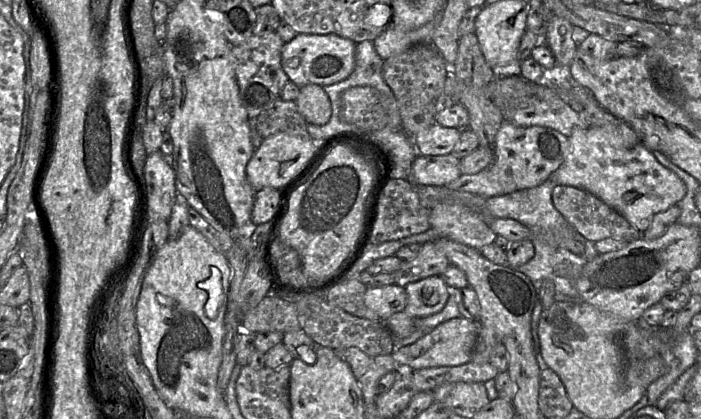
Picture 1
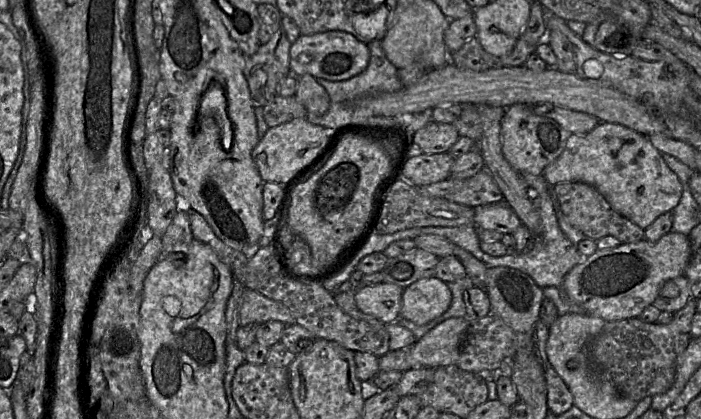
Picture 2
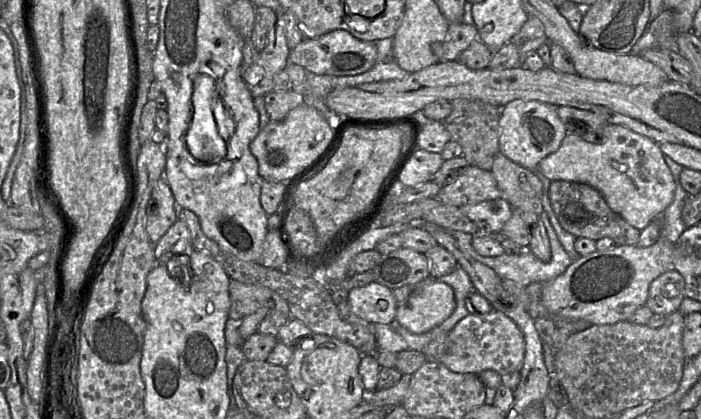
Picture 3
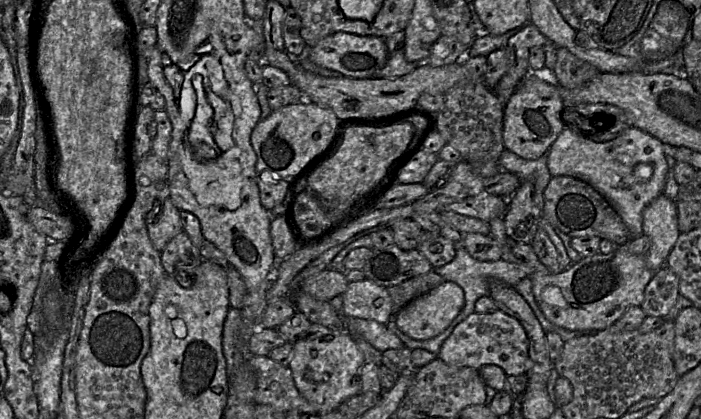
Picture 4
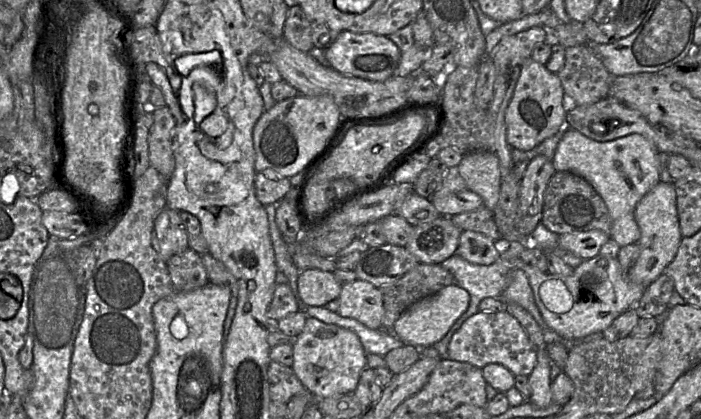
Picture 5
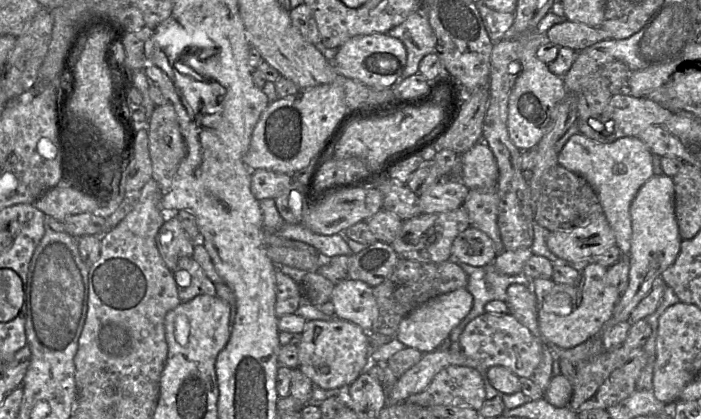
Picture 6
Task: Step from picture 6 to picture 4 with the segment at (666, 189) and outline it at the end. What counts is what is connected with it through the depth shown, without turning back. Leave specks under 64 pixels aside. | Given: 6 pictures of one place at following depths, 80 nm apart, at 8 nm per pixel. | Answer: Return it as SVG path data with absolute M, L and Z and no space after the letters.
M665 194L650 202L643 210L642 230L650 241L645 254L646 265L656 272L666 266L667 258L680 234L675 202Z

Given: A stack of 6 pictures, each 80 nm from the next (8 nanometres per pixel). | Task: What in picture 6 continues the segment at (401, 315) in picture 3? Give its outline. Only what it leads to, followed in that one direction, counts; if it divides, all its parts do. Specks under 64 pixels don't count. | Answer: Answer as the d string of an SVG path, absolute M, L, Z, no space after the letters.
M466 288L439 295L405 316L395 337L406 347L415 348L422 353L432 352L445 344L451 331L467 316L472 306L473 297Z

